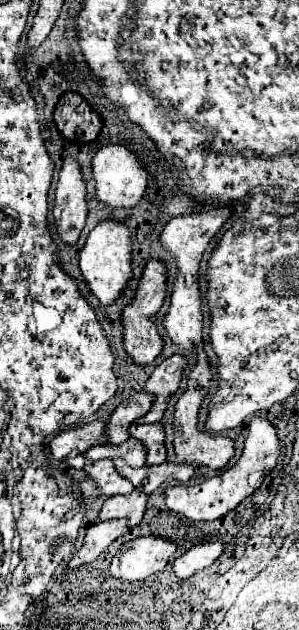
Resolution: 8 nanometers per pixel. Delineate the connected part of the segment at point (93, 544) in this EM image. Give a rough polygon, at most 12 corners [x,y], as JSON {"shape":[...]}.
{"shape":[[101,521],[87,529],[83,547],[69,561],[97,559],[125,531],[127,521]]}

